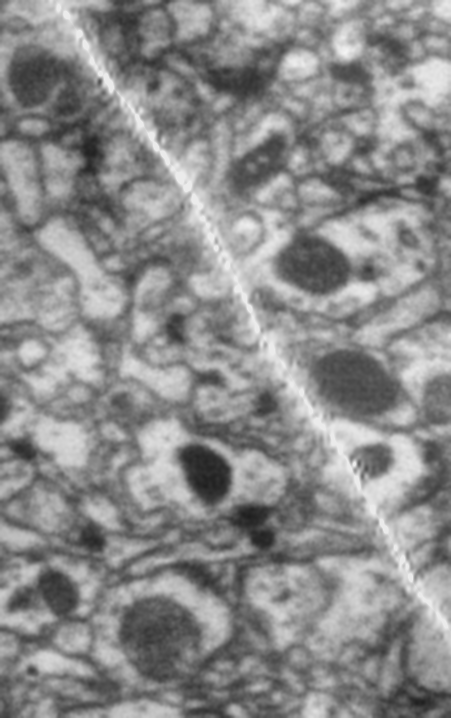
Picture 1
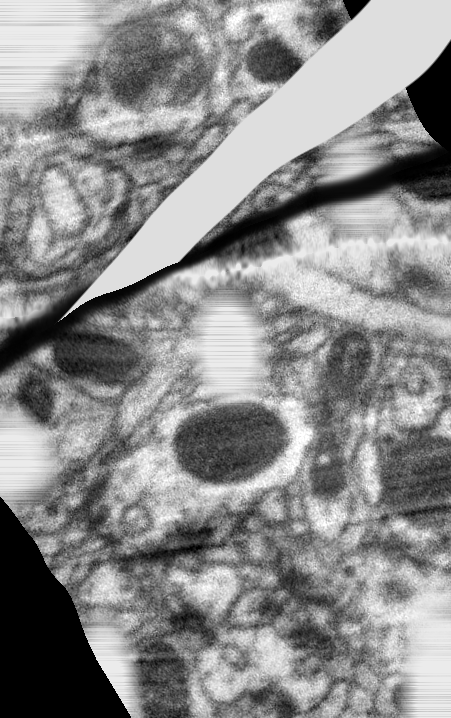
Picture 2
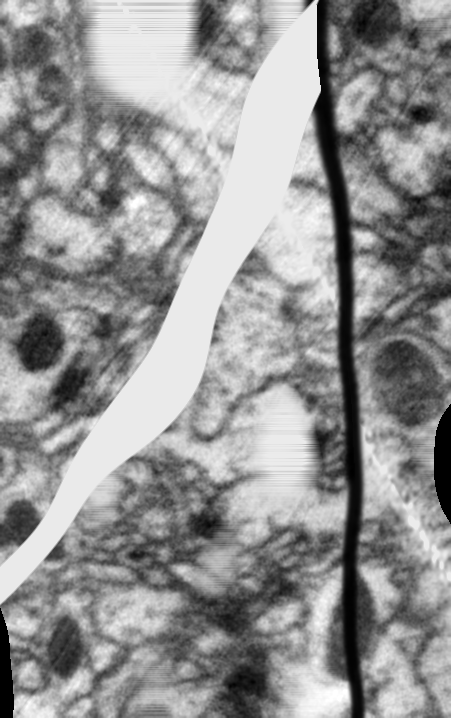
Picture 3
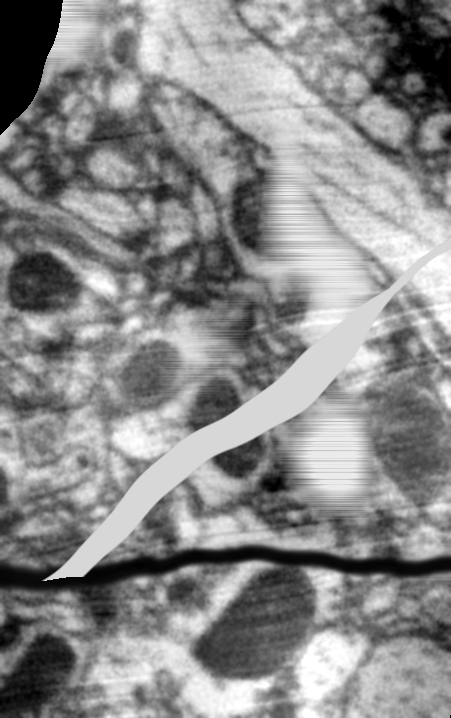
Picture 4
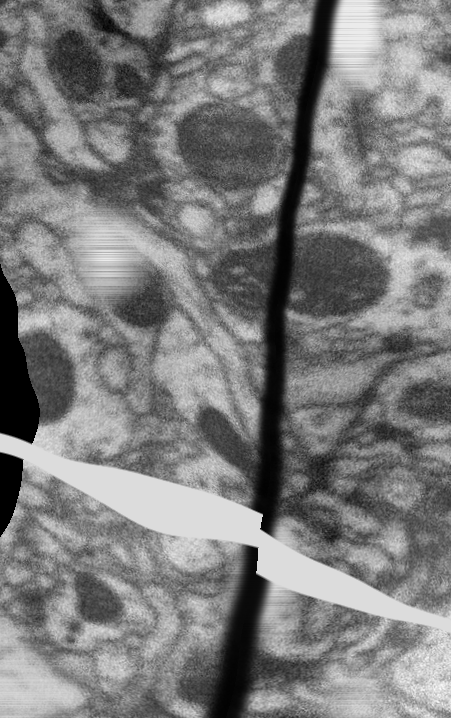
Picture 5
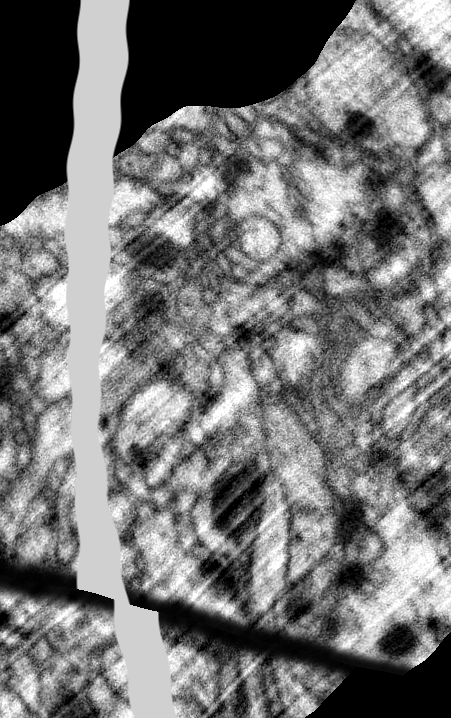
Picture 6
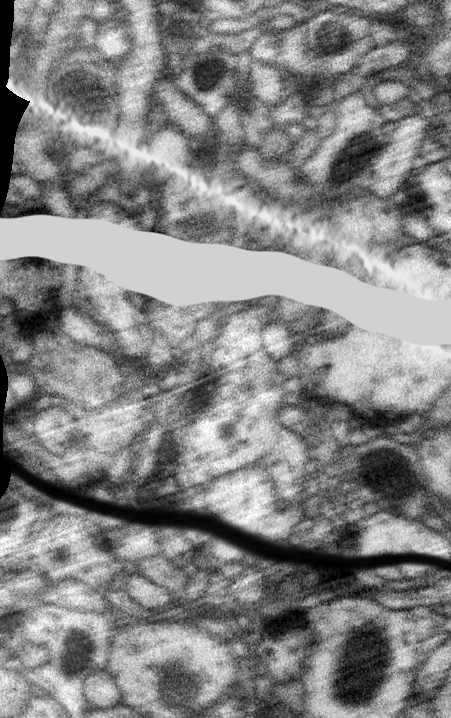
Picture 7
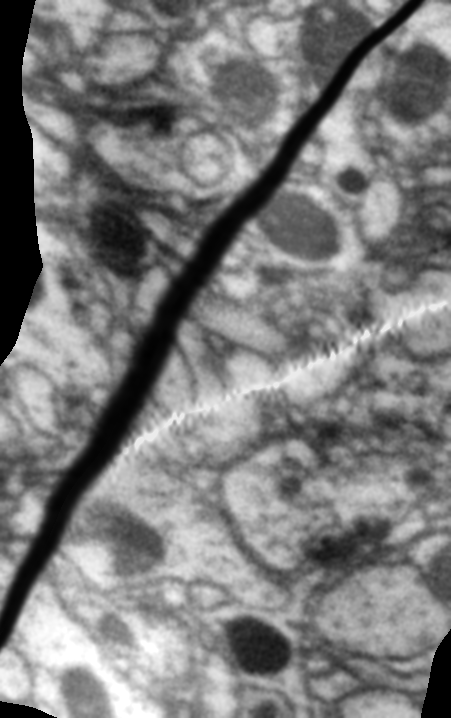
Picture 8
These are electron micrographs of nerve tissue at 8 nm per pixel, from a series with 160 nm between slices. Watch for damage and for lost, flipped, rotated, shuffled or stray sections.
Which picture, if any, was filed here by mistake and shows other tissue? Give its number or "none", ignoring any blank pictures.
none

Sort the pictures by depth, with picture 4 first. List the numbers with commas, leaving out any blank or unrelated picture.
4, 3, 7, 1, 2, 5, 8, 6

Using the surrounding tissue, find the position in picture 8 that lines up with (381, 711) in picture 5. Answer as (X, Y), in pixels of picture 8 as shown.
(310, 642)

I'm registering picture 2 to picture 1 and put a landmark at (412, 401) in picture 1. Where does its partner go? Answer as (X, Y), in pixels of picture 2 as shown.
(61, 371)

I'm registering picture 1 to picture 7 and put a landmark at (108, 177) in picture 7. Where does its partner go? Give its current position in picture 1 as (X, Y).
(58, 149)

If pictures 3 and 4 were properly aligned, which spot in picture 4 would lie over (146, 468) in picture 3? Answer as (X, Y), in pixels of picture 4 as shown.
(78, 422)

